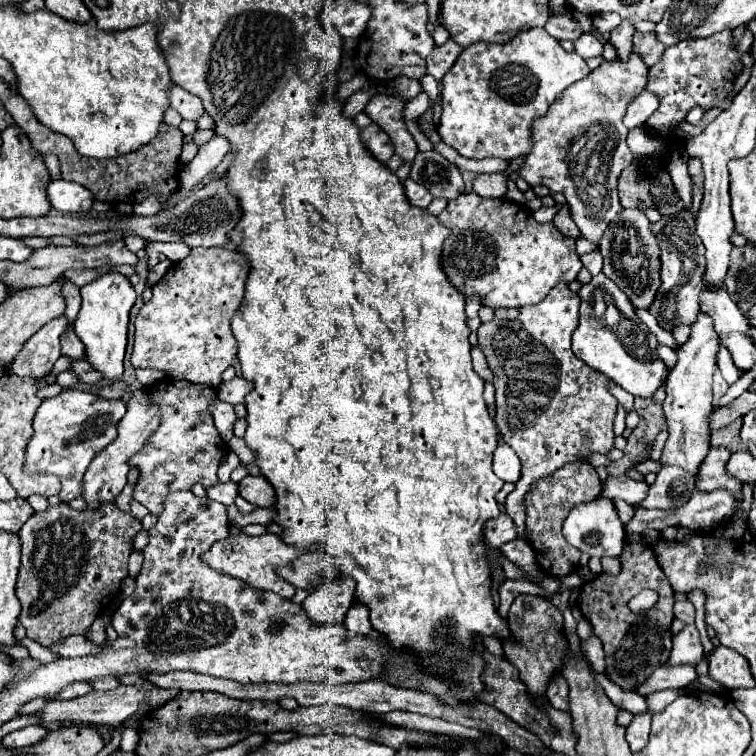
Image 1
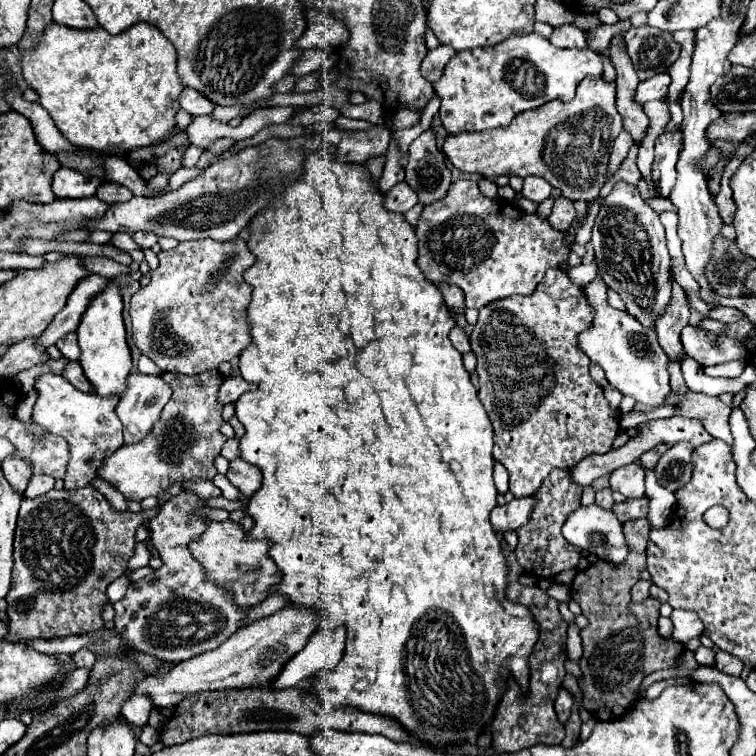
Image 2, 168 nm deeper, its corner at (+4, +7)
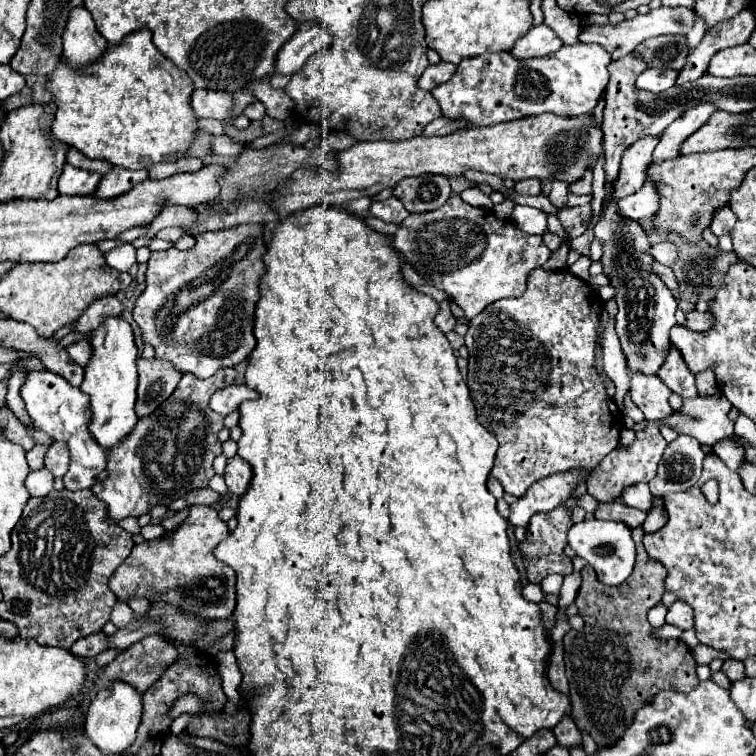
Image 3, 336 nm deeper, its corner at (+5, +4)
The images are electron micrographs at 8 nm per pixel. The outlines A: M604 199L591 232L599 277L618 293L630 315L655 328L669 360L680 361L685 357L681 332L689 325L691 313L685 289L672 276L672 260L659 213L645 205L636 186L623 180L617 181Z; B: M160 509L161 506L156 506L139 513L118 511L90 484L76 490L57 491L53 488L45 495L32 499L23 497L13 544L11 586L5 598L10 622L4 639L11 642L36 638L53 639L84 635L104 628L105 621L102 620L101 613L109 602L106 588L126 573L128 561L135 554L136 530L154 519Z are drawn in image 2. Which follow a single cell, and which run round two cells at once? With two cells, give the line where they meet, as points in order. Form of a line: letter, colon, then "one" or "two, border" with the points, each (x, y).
A: two, border (671, 275), (669, 277), (670, 298), (662, 314), (654, 322), (655, 327)
B: one

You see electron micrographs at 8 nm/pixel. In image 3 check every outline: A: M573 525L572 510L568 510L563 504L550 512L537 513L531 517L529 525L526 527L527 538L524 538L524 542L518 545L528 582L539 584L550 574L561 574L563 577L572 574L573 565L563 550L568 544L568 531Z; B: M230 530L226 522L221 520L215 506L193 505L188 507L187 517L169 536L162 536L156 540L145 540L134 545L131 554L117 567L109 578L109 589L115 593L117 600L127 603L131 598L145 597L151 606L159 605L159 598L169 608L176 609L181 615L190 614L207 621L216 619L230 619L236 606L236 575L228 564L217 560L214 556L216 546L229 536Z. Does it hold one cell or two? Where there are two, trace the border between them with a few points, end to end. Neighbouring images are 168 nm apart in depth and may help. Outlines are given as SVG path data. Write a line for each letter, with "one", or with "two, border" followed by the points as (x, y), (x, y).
A: one
B: one

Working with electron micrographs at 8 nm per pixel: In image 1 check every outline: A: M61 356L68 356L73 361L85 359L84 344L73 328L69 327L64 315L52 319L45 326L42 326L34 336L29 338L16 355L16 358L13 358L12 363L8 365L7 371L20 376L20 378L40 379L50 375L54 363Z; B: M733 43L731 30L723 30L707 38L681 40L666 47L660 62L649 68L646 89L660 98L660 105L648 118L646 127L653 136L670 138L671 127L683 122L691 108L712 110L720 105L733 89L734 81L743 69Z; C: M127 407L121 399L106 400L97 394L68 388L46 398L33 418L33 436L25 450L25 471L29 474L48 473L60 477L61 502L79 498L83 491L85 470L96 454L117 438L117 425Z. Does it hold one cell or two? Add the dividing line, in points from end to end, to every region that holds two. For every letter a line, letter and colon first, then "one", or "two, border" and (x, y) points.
A: two, border (69, 328), (59, 339), (61, 355)
B: one
C: one

